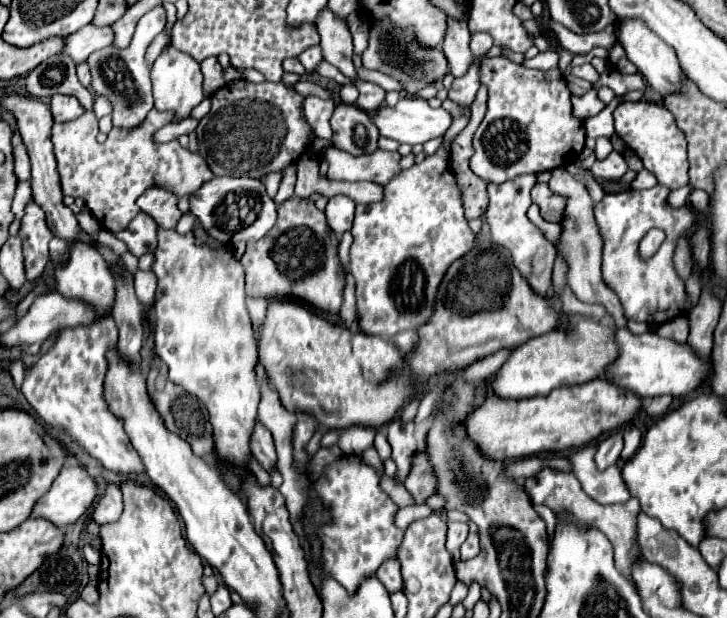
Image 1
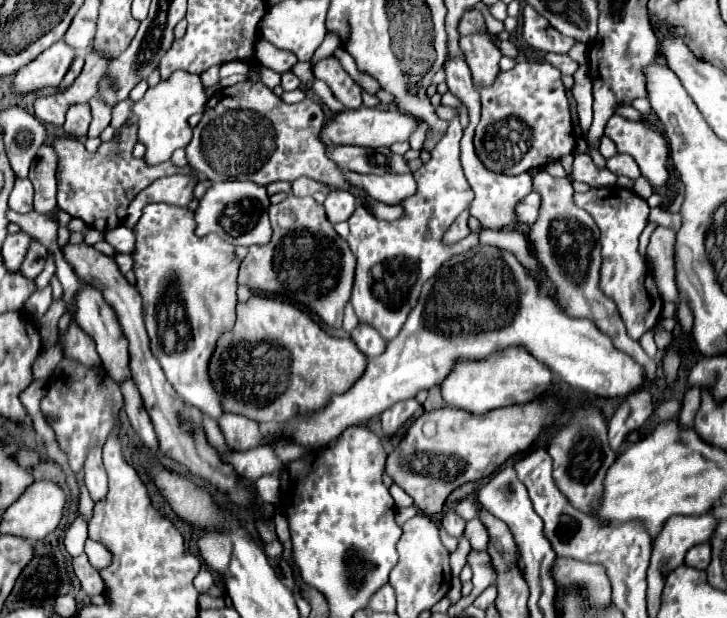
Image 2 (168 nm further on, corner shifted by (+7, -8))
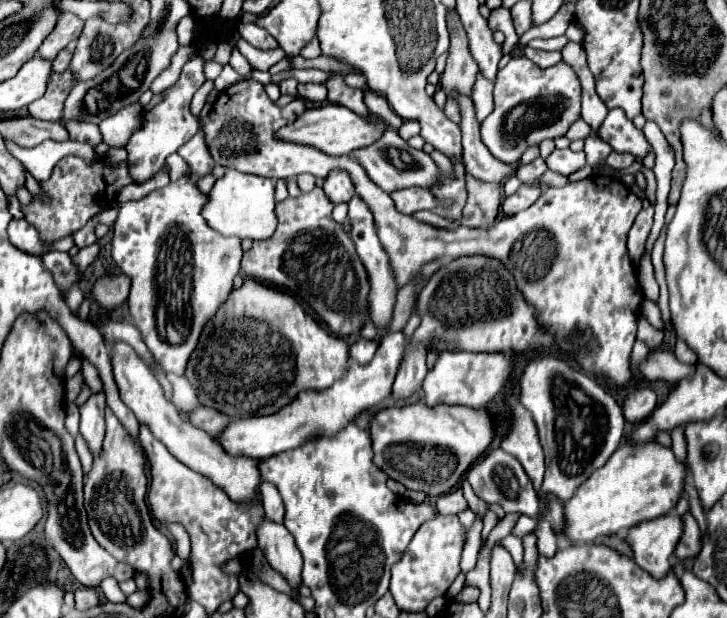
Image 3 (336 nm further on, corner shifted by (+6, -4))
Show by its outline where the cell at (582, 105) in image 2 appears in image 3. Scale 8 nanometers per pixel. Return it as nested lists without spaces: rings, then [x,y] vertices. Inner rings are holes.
[[[593,134],[585,138],[585,154],[587,154],[587,164],[589,166],[595,166],[595,164],[603,162],[609,156],[609,152],[611,152],[611,148],[609,148],[609,144],[605,144],[605,140],[601,140]]]

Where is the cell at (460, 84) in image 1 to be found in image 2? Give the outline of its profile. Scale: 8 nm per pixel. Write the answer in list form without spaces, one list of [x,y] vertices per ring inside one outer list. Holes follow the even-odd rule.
[[[438,106],[438,116],[448,120],[450,126],[446,136],[432,150],[430,162],[414,172],[418,192],[402,204],[406,216],[396,222],[384,222],[376,220],[364,206],[358,204],[354,214],[348,218],[348,244],[356,256],[356,280],[350,302],[360,322],[372,324],[372,328],[376,328],[384,340],[392,340],[398,336],[408,318],[408,312],[416,306],[422,284],[438,272],[440,264],[448,260],[448,256],[478,246],[480,230],[454,246],[442,244],[444,232],[470,206],[474,192],[466,182],[460,164],[462,126],[458,122],[458,114],[452,108]]]

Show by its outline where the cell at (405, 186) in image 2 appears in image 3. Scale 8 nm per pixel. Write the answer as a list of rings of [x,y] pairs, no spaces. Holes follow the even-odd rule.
[[[403,188],[401,192],[391,192],[389,196],[391,196],[391,200],[395,202],[397,210],[403,212],[403,214],[413,214],[413,212],[417,212],[417,210],[441,210],[441,208],[445,208],[445,204],[449,204],[449,202],[437,200],[427,188],[407,188],[407,190]]]

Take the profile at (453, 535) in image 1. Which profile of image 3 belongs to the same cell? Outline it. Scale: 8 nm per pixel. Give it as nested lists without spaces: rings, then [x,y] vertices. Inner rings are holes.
[[[457,488],[457,490],[449,492],[449,494],[439,496],[435,506],[437,506],[439,514],[459,514],[459,512],[467,510],[467,502],[463,498],[463,490],[461,488]]]

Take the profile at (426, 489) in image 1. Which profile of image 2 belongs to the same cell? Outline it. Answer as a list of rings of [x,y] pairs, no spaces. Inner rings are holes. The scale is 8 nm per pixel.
[[[556,400],[504,406],[486,414],[438,408],[418,416],[394,452],[386,458],[386,474],[414,498],[414,504],[428,516],[444,510],[446,498],[466,482],[480,482],[498,470],[510,456],[524,452],[540,436],[546,424],[560,412]]]

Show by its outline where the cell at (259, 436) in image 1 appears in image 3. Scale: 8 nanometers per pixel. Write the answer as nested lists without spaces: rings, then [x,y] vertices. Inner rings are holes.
[[[197,408],[191,412],[191,424],[205,430],[209,436],[219,436],[223,432],[223,428],[227,428],[227,424],[231,422],[231,418],[227,414],[217,412],[215,408]]]

